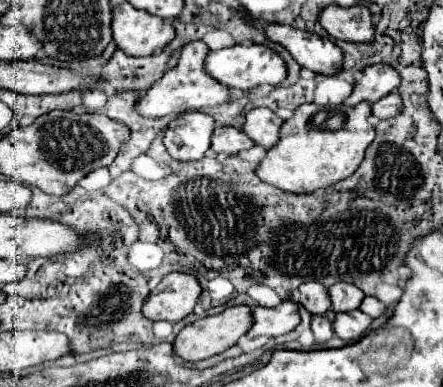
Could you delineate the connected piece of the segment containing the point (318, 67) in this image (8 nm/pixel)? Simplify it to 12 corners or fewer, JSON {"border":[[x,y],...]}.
{"border":[[246,17],[300,67],[336,75],[344,53],[328,37]]}

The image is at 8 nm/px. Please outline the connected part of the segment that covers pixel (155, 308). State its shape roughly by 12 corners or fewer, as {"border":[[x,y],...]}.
{"border":[[168,273],[144,303],[150,321],[176,323],[202,293],[190,273]]}

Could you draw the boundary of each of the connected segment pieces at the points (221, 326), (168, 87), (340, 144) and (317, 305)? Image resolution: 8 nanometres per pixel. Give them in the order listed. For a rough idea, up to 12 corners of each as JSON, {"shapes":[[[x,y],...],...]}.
{"shapes":[[[250,307],[186,325],[174,353],[186,361],[214,357],[248,333]],[[204,41],[180,61],[134,105],[142,117],[198,111],[230,99],[202,71]],[[368,103],[300,105],[256,167],[264,183],[322,193],[374,141]],[[318,281],[298,287],[300,303],[310,313],[326,313],[330,307],[328,289]]]}

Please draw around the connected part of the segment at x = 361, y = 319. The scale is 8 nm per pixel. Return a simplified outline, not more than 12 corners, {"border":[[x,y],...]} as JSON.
{"border":[[360,309],[336,313],[332,327],[350,343],[366,333],[372,317]]}

